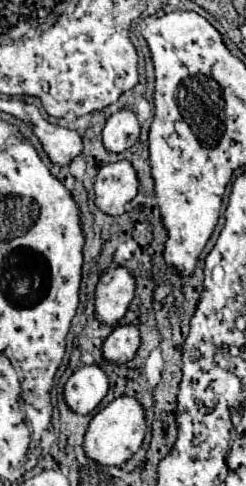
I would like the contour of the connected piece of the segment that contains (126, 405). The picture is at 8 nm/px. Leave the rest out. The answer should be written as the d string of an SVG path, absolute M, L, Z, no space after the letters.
M120 396L112 400L106 408L102 408L92 420L84 434L84 452L90 460L104 464L104 466L120 466L132 454L138 452L142 438L146 432L144 424L144 408L136 398Z

